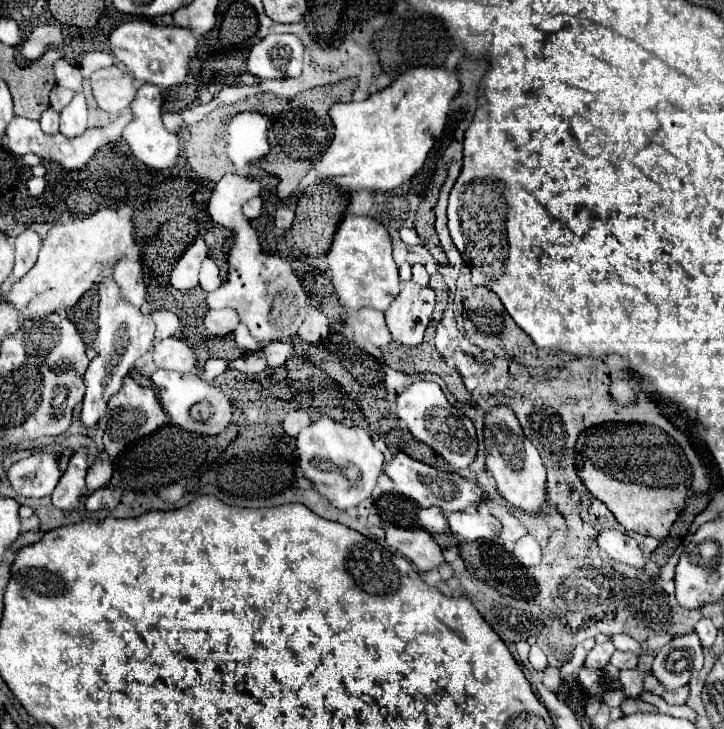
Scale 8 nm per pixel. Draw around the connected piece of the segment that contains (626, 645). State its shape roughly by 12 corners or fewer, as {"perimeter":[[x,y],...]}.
{"perimeter":[[613,635],[615,649],[643,655],[641,645],[629,635]]}

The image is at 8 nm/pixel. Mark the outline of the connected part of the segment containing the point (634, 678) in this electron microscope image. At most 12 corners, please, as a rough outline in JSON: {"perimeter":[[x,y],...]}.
{"perimeter":[[639,669],[619,673],[627,697],[639,695],[645,673]]}

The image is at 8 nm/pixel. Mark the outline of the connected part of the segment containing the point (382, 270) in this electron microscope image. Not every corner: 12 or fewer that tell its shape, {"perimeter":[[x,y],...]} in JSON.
{"perimeter":[[345,215],[326,255],[343,307],[401,291],[389,233]]}

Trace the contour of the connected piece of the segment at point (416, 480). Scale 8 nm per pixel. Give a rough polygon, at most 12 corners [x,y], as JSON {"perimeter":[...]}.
{"perimeter":[[397,453],[383,473],[419,507],[461,511],[477,483]]}

